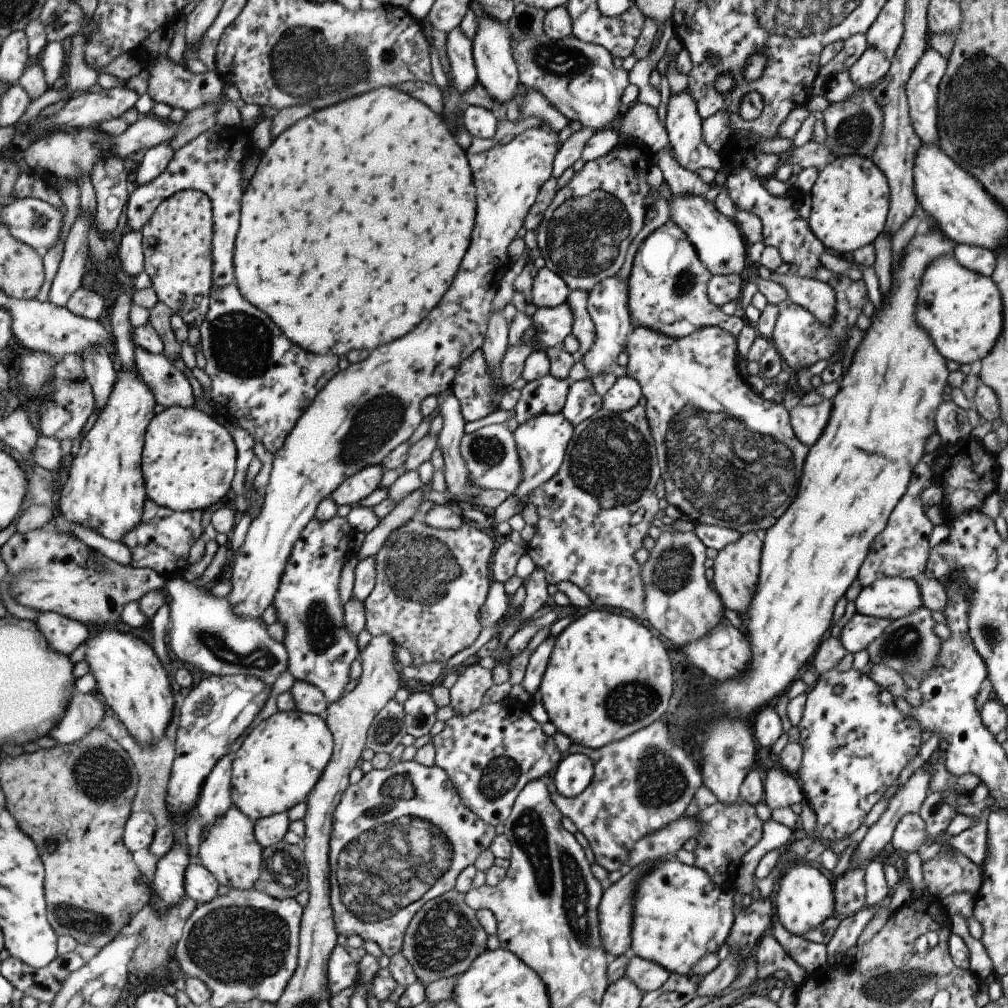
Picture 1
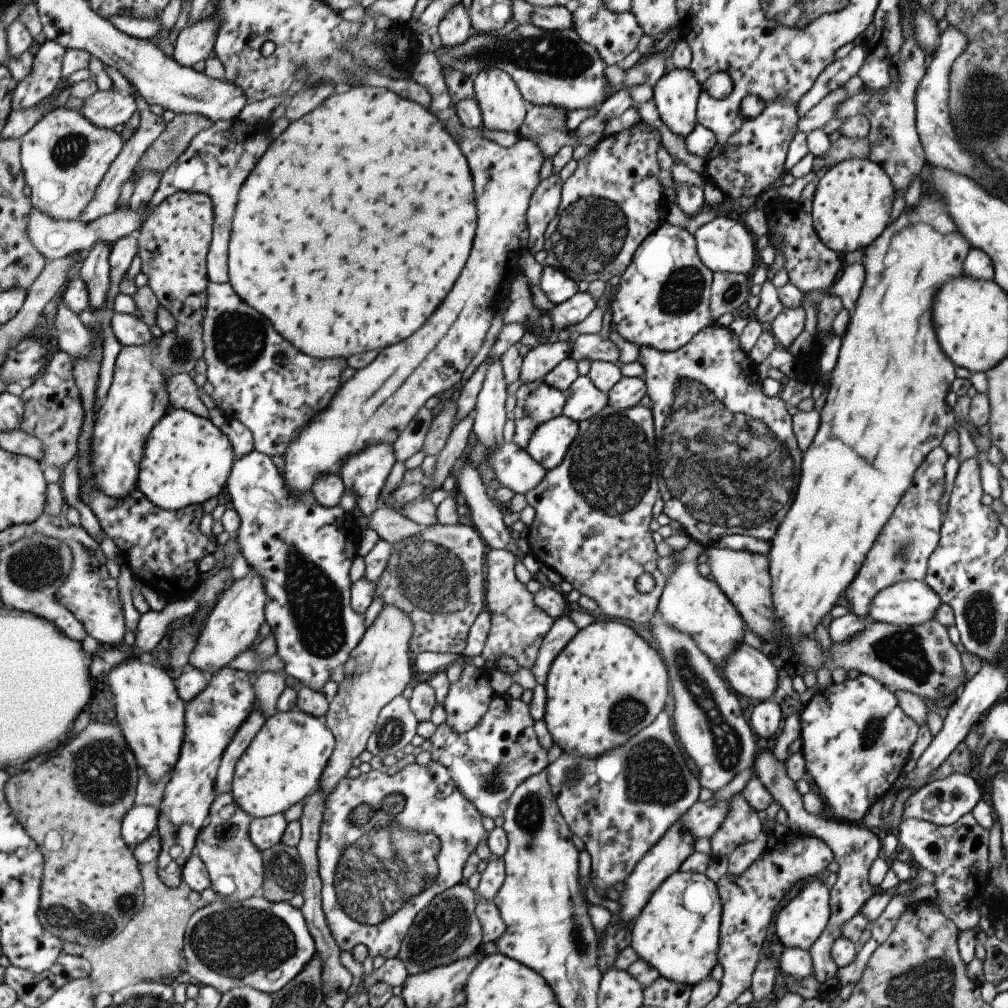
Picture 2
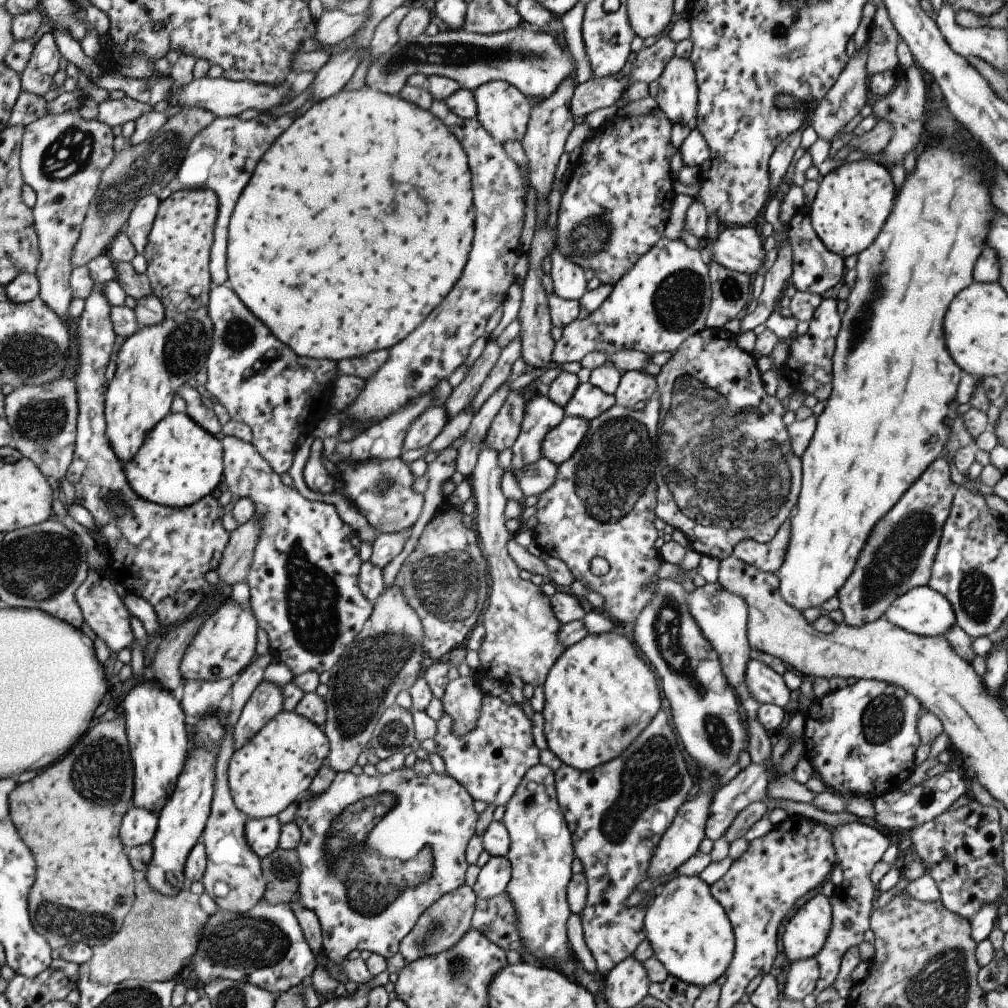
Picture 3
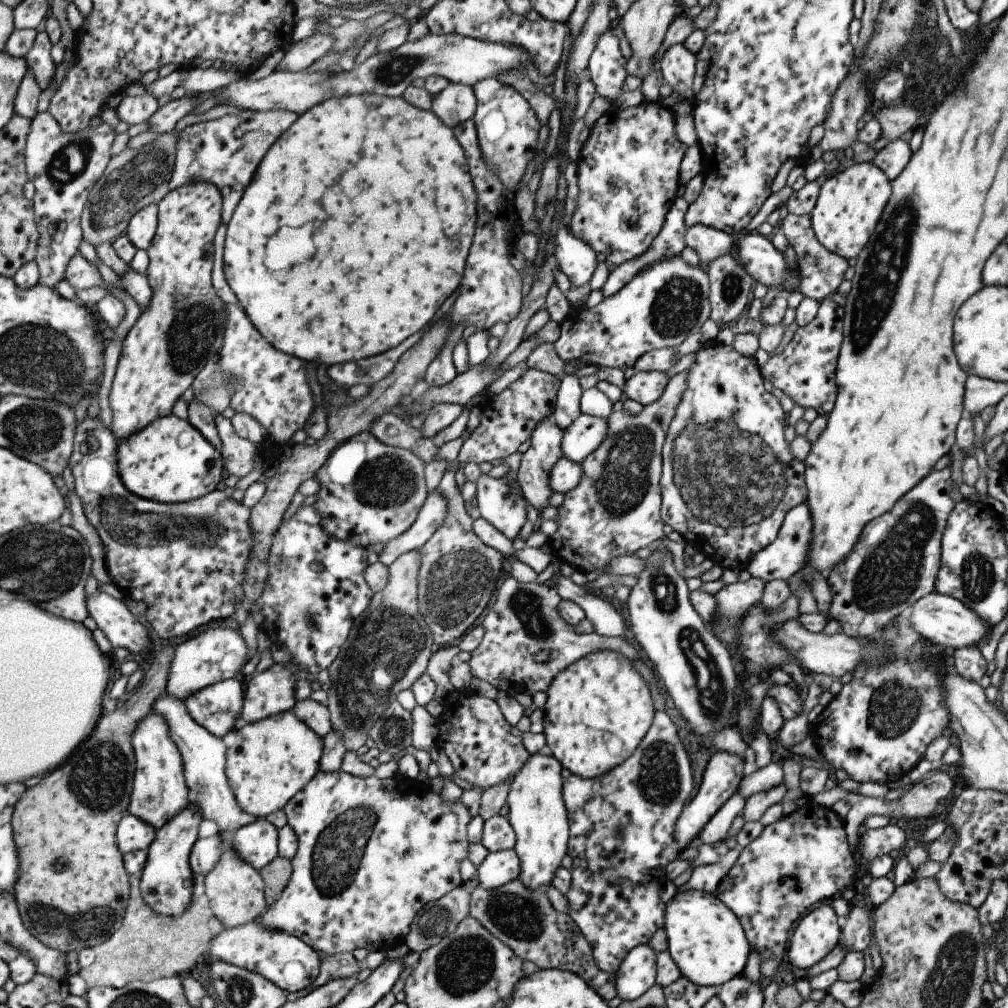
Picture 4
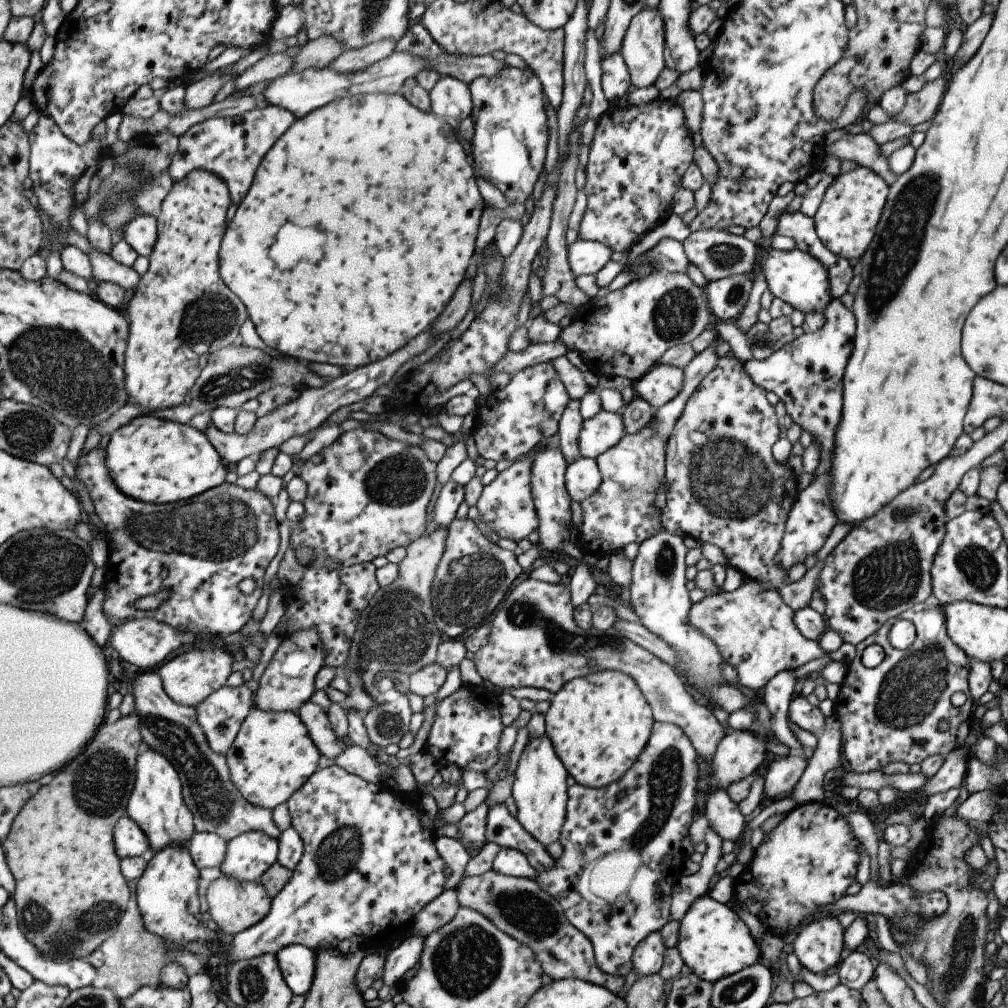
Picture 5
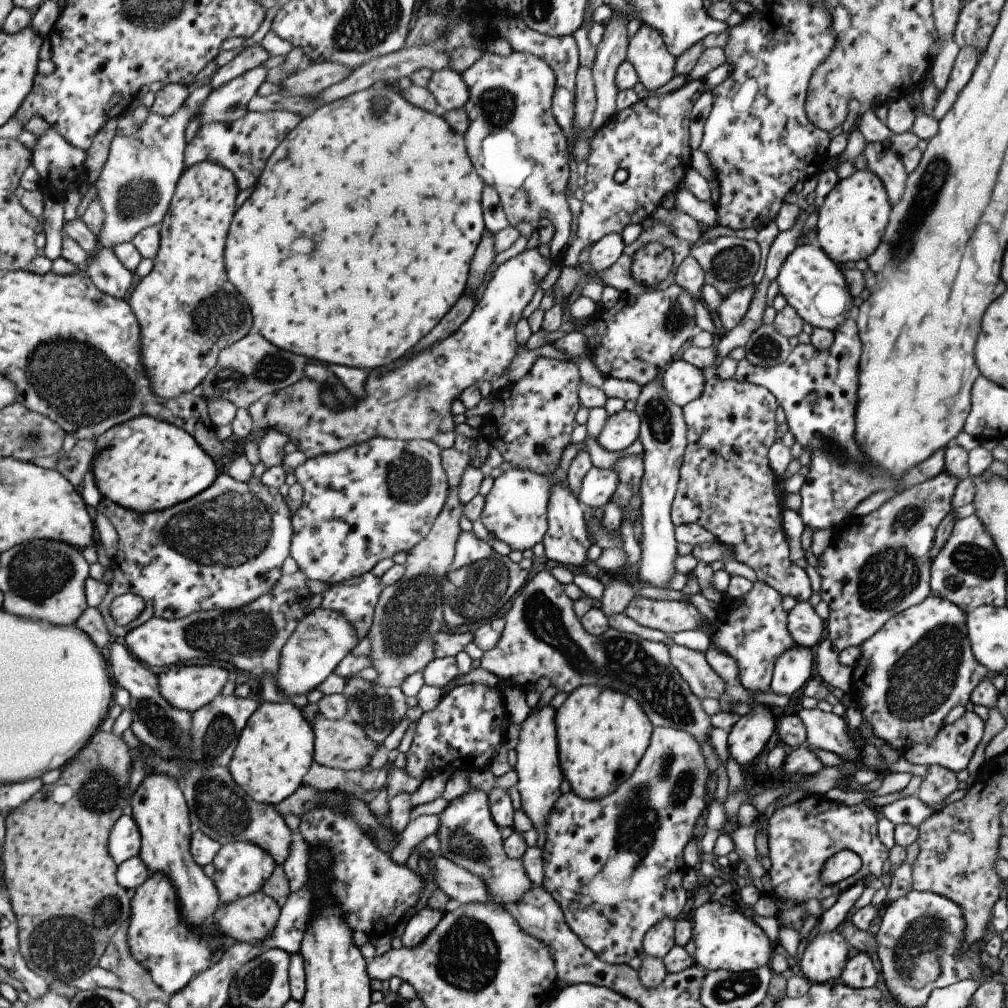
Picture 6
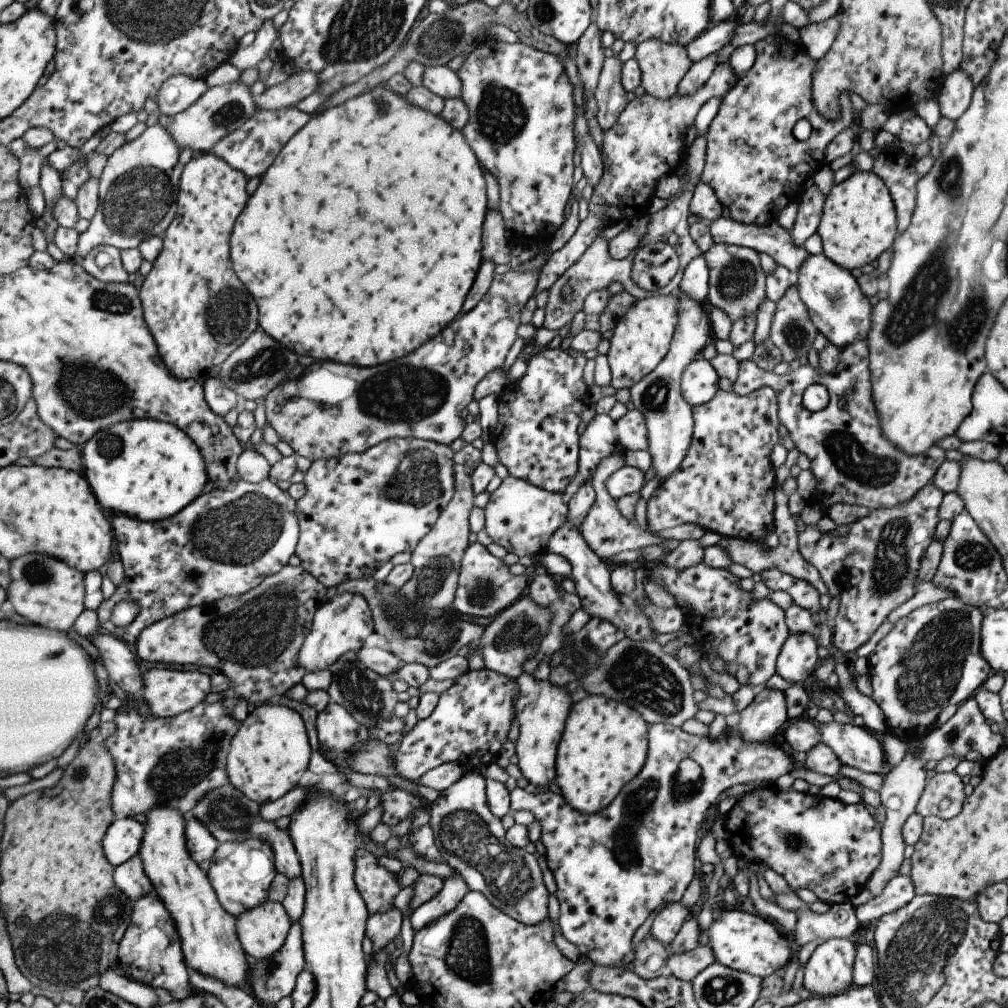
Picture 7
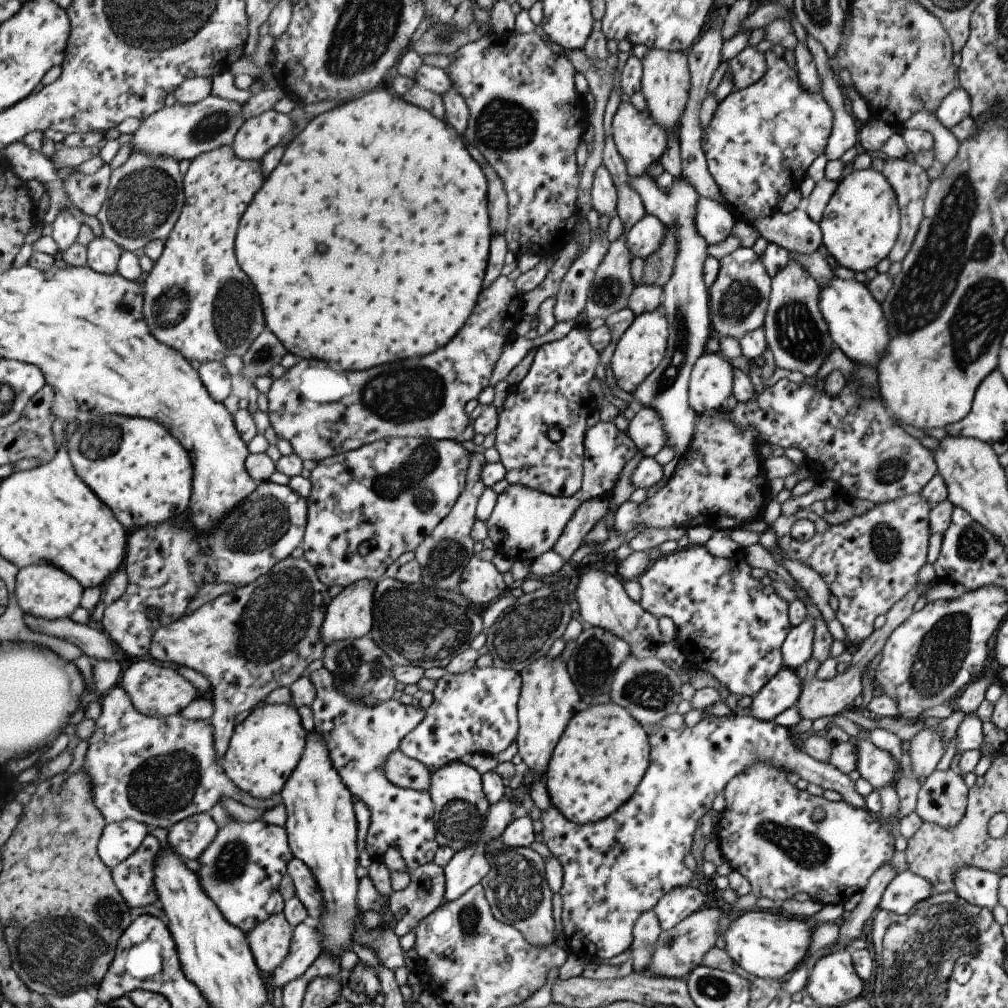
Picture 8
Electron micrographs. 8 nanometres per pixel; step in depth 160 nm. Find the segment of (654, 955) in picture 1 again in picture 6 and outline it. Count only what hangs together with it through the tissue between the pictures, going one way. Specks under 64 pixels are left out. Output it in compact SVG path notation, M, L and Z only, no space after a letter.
M706 902L696 909L687 909L686 916L690 918L692 924L691 937L695 940L695 951L693 956L695 963L700 964L705 971L715 969L725 969L728 971L752 971L767 964L771 952L774 953L776 946L773 945L763 930L743 913L731 909L718 902Z

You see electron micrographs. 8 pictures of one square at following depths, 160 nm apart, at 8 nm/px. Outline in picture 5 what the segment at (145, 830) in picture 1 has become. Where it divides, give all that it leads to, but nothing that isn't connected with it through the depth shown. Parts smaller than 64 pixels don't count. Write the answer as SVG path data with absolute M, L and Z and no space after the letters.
M129 814L117 823L115 841L121 859L150 855L151 845L147 833Z

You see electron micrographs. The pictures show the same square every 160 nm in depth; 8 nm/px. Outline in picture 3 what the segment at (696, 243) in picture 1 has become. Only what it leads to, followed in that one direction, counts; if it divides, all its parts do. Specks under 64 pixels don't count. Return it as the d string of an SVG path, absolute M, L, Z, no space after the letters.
M749 226L723 227L714 242L709 245L702 242L701 252L704 258L711 257L729 270L750 275L757 273L764 263L766 252L762 241L757 232Z

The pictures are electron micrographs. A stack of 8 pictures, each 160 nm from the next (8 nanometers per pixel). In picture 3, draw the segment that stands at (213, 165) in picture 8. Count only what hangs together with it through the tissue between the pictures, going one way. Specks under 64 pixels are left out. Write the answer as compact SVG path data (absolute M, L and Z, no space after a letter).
M183 189L172 194L167 200L162 201L157 218L155 219L153 230L149 237L149 244L146 246L144 255L148 260L148 271L152 289L164 304L166 317L163 322L153 326L142 326L137 333L133 333L119 348L118 359L116 360L116 373L114 379L108 385L106 392L106 418L108 420L108 437L112 442L113 448L116 450L117 456L123 462L124 466L130 464L134 456L140 451L145 439L148 438L149 431L152 431L168 414L171 414L171 404L175 400L175 394L181 385L193 383L196 372L204 367L205 359L208 358L208 352L212 346L213 324L208 312L208 300L211 292L210 274L207 272L207 264L209 264L209 253L212 245L213 229L215 222L215 214L217 214L217 198L211 189Z

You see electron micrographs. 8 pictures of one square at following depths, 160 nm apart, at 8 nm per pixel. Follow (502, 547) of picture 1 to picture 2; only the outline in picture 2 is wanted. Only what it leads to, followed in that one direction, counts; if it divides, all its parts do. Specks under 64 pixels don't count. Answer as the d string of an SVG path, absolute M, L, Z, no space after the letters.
M490 549L484 556L485 590L484 608L489 615L489 628L480 656L484 662L492 662L497 667L497 660L501 656L513 658L519 667L531 668L538 653L543 637L553 624L553 619L533 602L533 594L525 590L525 584L520 583L514 576L514 564L519 561L509 551L503 549Z

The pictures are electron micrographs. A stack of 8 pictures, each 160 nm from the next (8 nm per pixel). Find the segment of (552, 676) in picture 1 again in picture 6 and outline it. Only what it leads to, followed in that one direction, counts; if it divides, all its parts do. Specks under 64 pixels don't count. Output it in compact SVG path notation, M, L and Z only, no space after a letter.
M585 685L568 693L554 718L562 776L579 798L599 800L629 778L640 762L654 727L638 702L623 693Z

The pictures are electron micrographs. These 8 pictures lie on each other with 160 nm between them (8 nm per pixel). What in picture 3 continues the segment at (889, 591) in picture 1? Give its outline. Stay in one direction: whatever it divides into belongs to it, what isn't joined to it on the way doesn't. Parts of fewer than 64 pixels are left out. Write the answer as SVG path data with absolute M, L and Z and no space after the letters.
M927 585L910 588L905 594L898 596L883 616L893 626L922 637L945 636L946 631L955 624L955 615L949 601L938 592L932 591Z

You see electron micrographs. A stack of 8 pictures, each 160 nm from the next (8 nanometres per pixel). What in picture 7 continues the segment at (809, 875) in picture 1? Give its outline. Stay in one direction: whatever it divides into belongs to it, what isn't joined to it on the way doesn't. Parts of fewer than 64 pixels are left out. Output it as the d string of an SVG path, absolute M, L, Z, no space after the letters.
M829 938L811 952L803 966L802 988L814 996L833 996L852 987L851 970L856 944L845 938Z

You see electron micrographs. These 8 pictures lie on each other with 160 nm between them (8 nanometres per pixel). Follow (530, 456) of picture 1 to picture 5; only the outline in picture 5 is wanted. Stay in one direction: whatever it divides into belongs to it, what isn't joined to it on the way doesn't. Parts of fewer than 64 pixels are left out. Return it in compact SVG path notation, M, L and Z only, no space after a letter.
M599 411L582 421L578 434L578 451L581 457L594 459L619 443L625 434L621 413Z

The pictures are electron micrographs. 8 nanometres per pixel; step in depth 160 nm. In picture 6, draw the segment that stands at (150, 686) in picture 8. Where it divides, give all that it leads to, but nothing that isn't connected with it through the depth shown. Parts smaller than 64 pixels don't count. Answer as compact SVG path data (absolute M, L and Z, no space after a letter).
M211 664L175 665L159 674L160 691L177 710L190 714L216 698L227 676L225 669Z

